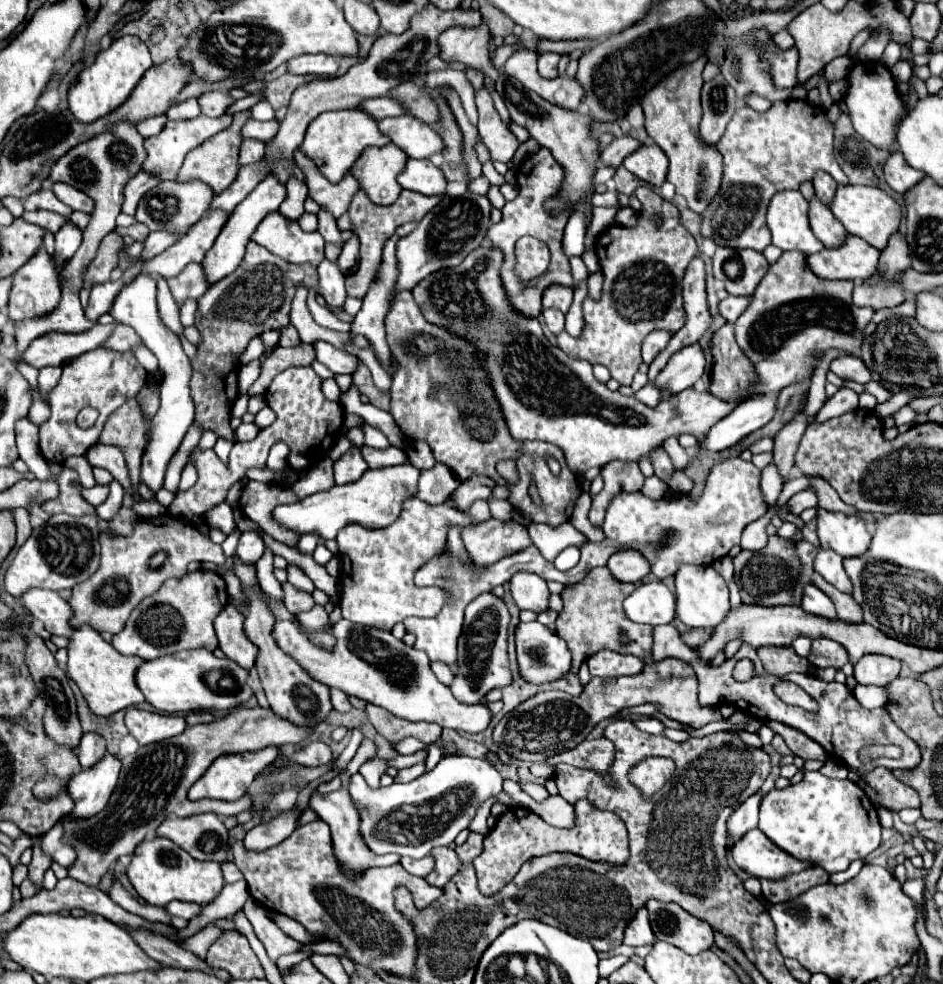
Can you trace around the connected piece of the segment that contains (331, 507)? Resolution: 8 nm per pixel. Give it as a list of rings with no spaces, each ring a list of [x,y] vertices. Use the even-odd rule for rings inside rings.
[[[411,463],[385,469],[367,469],[363,477],[355,483],[335,485],[329,491],[309,495],[299,503],[277,507],[273,511],[273,517],[281,525],[295,529],[301,535],[317,531],[321,539],[335,539],[339,529],[343,529],[347,523],[359,523],[369,529],[389,527],[399,517],[401,503],[415,495],[417,479],[419,479],[419,469],[413,467]]]

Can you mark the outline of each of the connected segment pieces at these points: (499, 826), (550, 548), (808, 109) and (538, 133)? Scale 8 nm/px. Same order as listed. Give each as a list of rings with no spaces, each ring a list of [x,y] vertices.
[[[585,799],[575,803],[575,815],[577,815],[577,827],[573,829],[551,827],[525,807],[511,807],[501,817],[497,817],[495,827],[489,829],[489,833],[485,835],[483,853],[473,861],[477,877],[479,877],[481,893],[483,895],[497,893],[517,875],[517,871],[521,869],[525,861],[555,853],[555,851],[567,851],[567,853],[581,855],[593,861],[607,861],[611,865],[627,861],[629,857],[627,829],[621,817],[617,817],[611,811],[601,811]]]
[[[569,521],[565,525],[557,525],[557,527],[531,523],[529,525],[529,535],[531,535],[533,545],[549,561],[553,561],[557,557],[557,553],[561,553],[565,547],[569,547],[569,545],[581,547],[587,541],[587,537],[581,535],[575,527],[571,527]]]
[[[777,101],[765,113],[739,107],[715,147],[723,155],[723,181],[717,197],[713,197],[705,213],[701,213],[701,235],[719,247],[763,251],[771,243],[769,229],[765,227],[765,211],[773,193],[783,189],[799,189],[799,185],[813,179],[819,169],[827,171],[839,185],[849,185],[849,179],[833,157],[833,125],[823,119],[823,111],[819,107],[813,107],[807,101]]]
[[[505,73],[497,79],[495,89],[503,97],[503,101],[511,113],[513,123],[525,127],[529,131],[529,135],[539,143],[539,147],[549,149],[553,153],[555,161],[563,167],[565,181],[563,181],[559,193],[545,201],[545,211],[549,215],[559,215],[561,211],[571,215],[577,209],[577,203],[587,201],[589,195],[595,191],[593,189],[593,175],[597,171],[599,155],[601,155],[603,147],[591,135],[593,133],[591,131],[591,117],[579,115],[577,111],[565,111],[565,109],[545,101],[543,97],[539,97],[537,93],[533,93],[529,89],[525,93],[525,87],[517,79],[507,77]]]

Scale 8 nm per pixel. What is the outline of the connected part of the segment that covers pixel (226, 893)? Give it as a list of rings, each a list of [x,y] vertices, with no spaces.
[[[243,879],[233,883],[233,885],[225,885],[221,889],[221,893],[217,895],[217,899],[203,907],[203,915],[201,917],[197,917],[195,921],[191,919],[189,927],[178,931],[177,938],[187,939],[197,933],[199,929],[203,929],[207,923],[215,921],[215,919],[221,919],[221,917],[231,919],[233,913],[243,909],[247,899],[249,899],[249,891],[247,891],[247,883]]]

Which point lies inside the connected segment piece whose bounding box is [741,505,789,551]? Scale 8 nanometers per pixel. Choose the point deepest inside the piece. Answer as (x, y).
(754, 537)

